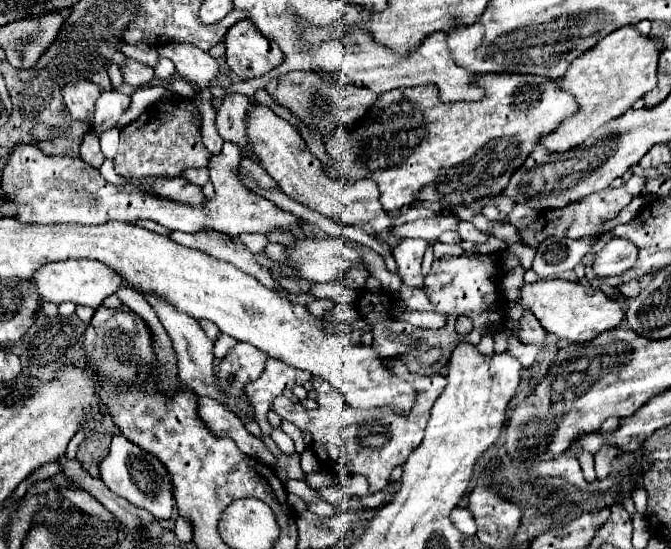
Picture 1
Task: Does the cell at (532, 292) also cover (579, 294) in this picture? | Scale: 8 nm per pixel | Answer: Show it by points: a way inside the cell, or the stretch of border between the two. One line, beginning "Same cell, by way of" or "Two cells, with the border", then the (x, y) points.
Same cell, by way of (556, 287)

